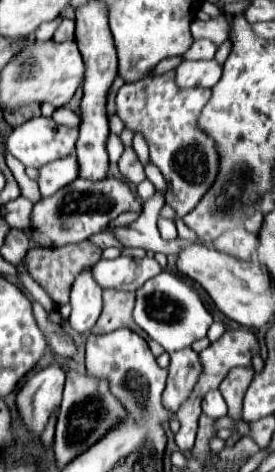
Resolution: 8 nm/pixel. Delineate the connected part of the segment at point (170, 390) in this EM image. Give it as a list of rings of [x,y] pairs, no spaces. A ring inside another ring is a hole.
[[[191,348],[179,350],[177,354],[171,354],[167,388],[163,392],[163,406],[171,414],[177,414],[177,410],[191,396],[195,384],[199,382],[201,372],[203,372],[203,366],[201,366],[199,354],[193,352]]]

